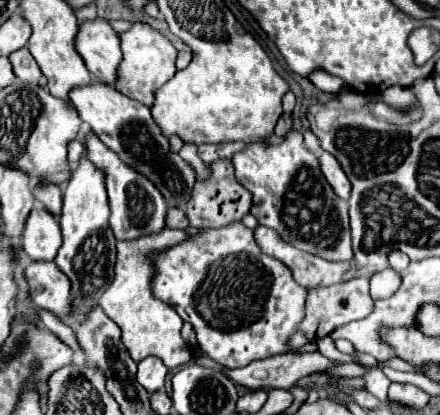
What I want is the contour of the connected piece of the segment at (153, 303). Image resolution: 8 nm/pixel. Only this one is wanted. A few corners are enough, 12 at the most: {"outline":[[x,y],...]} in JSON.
{"outline":[[184,231],[116,243],[98,305],[136,363],[192,359],[184,321],[152,295],[154,257]]}

